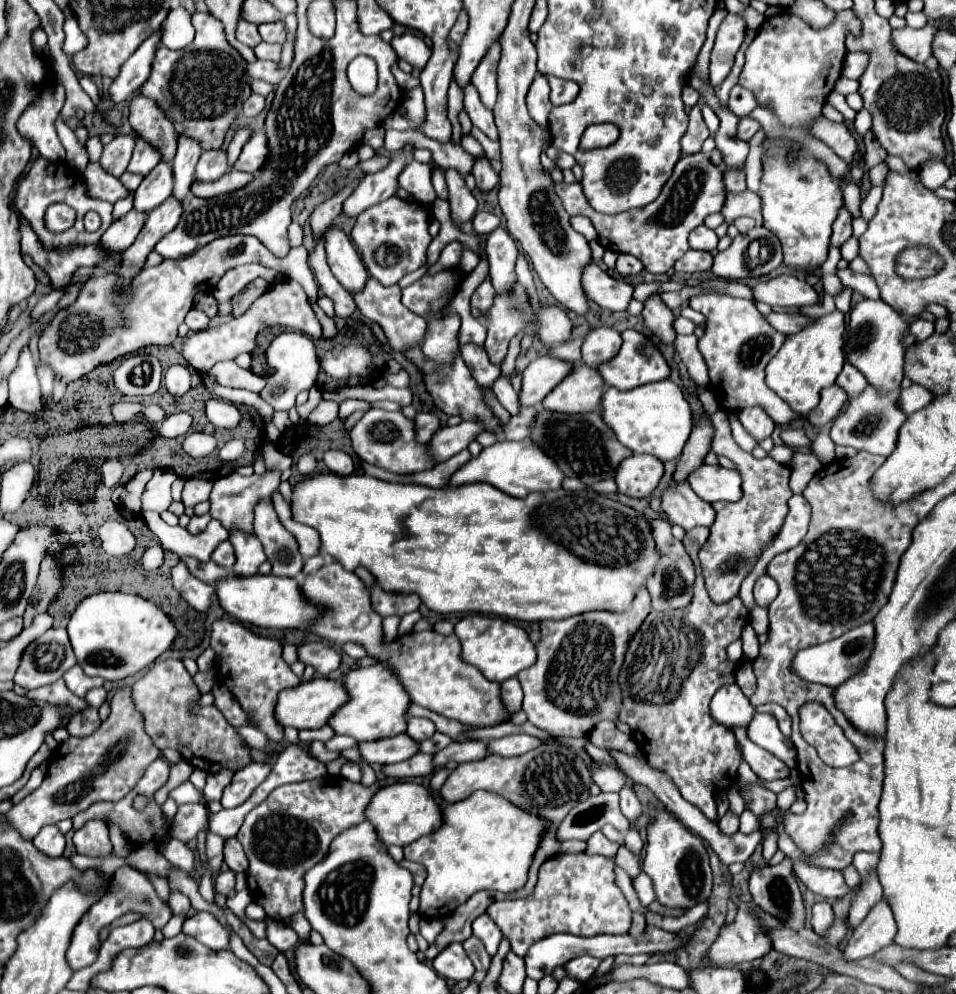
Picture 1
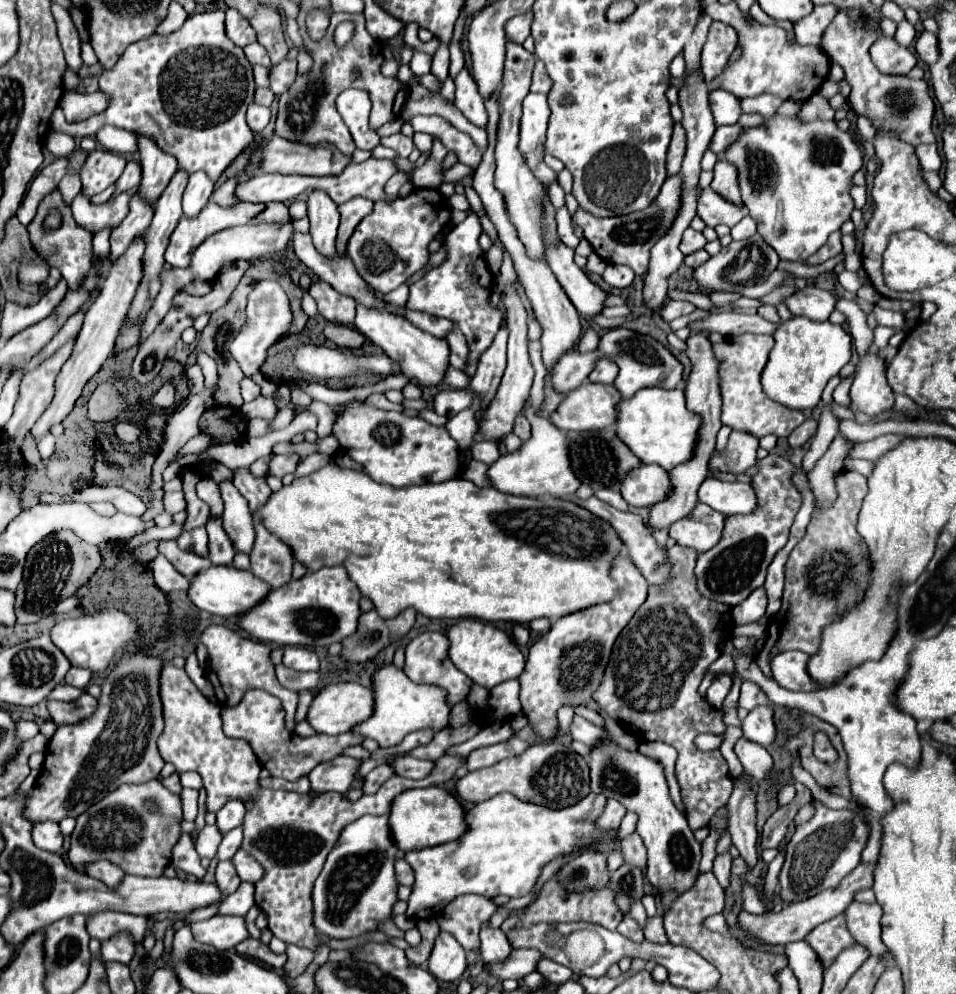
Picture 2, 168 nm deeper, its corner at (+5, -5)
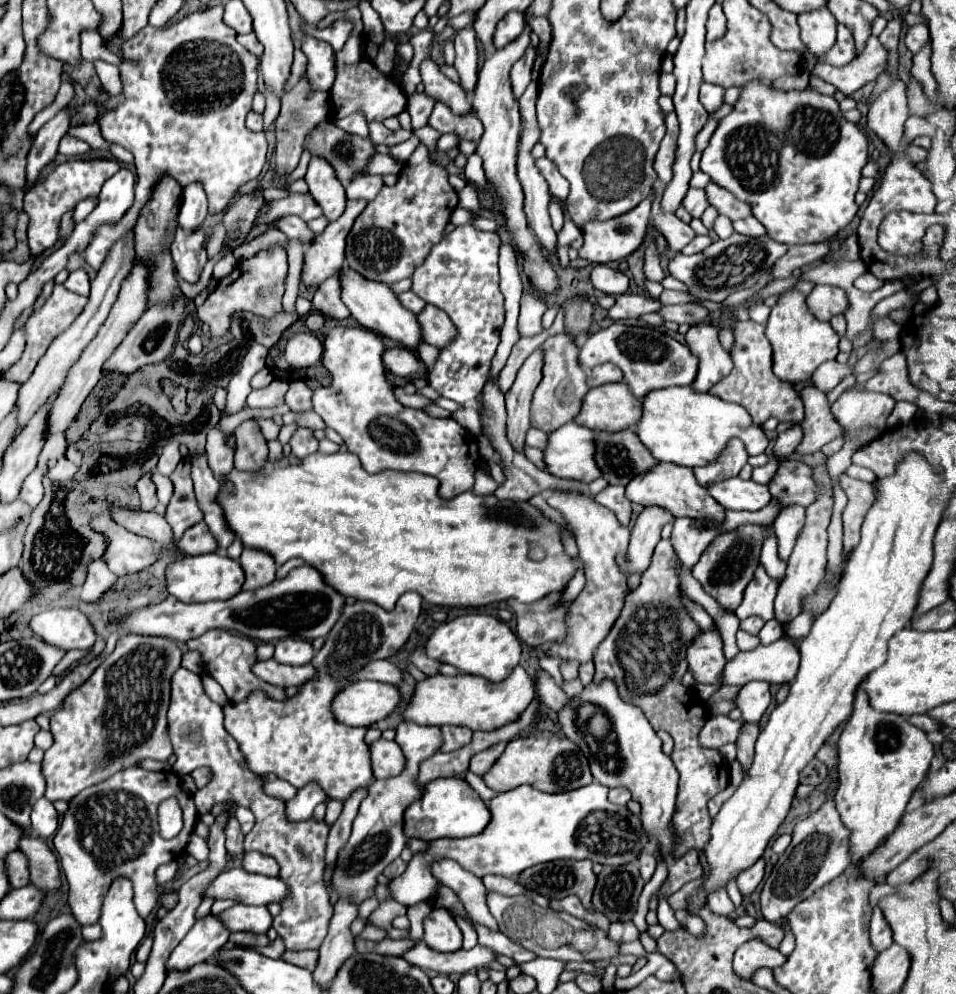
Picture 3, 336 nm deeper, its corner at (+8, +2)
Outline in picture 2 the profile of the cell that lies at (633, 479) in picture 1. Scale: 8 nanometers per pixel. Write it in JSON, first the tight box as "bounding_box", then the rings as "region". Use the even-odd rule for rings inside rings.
{"bounding_box":[622,464,672,508],"region":[[[642,464],[640,468],[632,470],[624,480],[622,498],[630,506],[650,508],[666,500],[670,490],[672,490],[672,480],[664,468]]]}

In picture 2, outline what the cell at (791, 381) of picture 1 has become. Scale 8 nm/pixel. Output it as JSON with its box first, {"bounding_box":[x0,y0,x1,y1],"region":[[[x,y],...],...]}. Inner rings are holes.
{"bounding_box":[762,316,852,410],"region":[[[792,316],[790,320],[782,320],[774,332],[774,340],[776,344],[762,372],[762,386],[772,400],[794,410],[814,408],[820,402],[828,380],[836,376],[852,356],[852,338],[842,326],[814,322],[806,316]]]}

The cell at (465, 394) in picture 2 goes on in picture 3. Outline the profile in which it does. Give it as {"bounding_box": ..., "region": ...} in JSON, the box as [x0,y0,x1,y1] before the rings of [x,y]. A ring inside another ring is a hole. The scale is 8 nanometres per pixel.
{"bounding_box":[413,225,505,407],"region":[[[457,225],[449,235],[445,235],[427,255],[423,265],[419,265],[413,273],[413,291],[427,303],[443,309],[451,321],[457,325],[457,337],[455,341],[447,347],[441,349],[441,355],[435,363],[435,367],[429,373],[429,385],[441,395],[447,397],[463,407],[467,403],[475,403],[477,395],[483,389],[483,381],[487,381],[489,365],[495,355],[495,349],[499,345],[499,333],[503,327],[505,319],[505,309],[503,309],[503,295],[499,291],[499,271],[497,271],[497,257],[499,257],[499,247],[501,239],[497,233],[485,233],[475,229],[473,225]]]}

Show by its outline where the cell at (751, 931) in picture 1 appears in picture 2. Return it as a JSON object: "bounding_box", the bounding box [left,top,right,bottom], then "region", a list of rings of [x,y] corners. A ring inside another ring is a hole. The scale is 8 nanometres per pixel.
{"bounding_box":[740,862,876,944],"region":[[[862,862],[860,866],[856,866],[836,888],[828,888],[828,890],[822,890],[820,894],[812,896],[812,898],[806,898],[806,900],[800,900],[800,902],[792,902],[788,906],[784,906],[780,912],[766,912],[766,914],[748,914],[748,912],[742,912],[740,914],[740,926],[756,936],[760,942],[768,942],[768,944],[788,944],[788,942],[796,942],[796,940],[804,940],[804,936],[816,928],[818,924],[830,920],[832,916],[838,916],[840,912],[844,912],[852,900],[854,900],[854,894],[858,890],[866,890],[866,888],[872,888],[874,886],[874,868],[876,868],[876,862],[868,864],[868,862]]]}

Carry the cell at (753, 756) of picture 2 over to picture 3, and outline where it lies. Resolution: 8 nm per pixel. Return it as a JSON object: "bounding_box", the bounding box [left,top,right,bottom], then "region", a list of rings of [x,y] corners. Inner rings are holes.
{"bounding_box":[699,715,743,749],"region":[[[711,715],[703,725],[703,729],[699,731],[699,743],[703,747],[719,749],[721,745],[735,743],[741,735],[741,729],[743,729],[741,721],[733,721],[723,715],[717,715],[717,717]]]}

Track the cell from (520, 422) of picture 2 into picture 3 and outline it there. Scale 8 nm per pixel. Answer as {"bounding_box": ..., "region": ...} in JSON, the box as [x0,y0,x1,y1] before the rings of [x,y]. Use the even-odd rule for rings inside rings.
{"bounding_box":[525,427,547,449],"region":[[[531,427],[531,429],[527,431],[527,437],[525,437],[525,443],[527,443],[527,445],[533,445],[533,447],[537,447],[537,449],[543,449],[545,441],[547,441],[547,437],[545,437],[545,433],[543,433],[541,429]]]}

